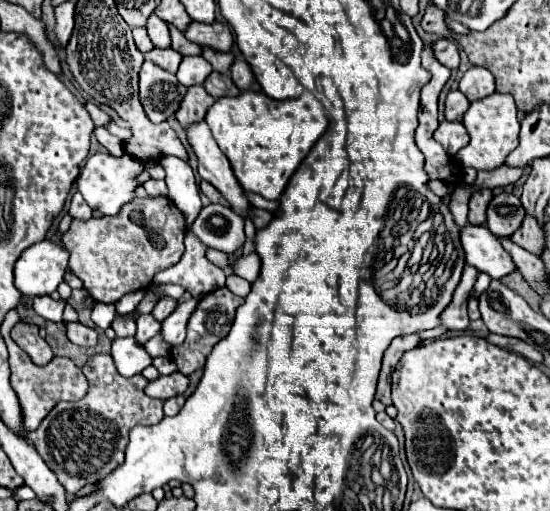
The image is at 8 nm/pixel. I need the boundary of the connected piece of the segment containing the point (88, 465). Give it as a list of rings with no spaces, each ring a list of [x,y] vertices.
[[[93,355],[83,365],[83,375],[89,381],[89,391],[81,401],[57,403],[41,425],[27,435],[35,439],[35,449],[67,493],[77,493],[85,485],[109,475],[123,463],[123,453],[129,443],[129,431],[135,425],[155,425],[163,415],[163,401],[151,399],[143,393],[149,383],[141,373],[123,377],[115,371],[111,355]]]

